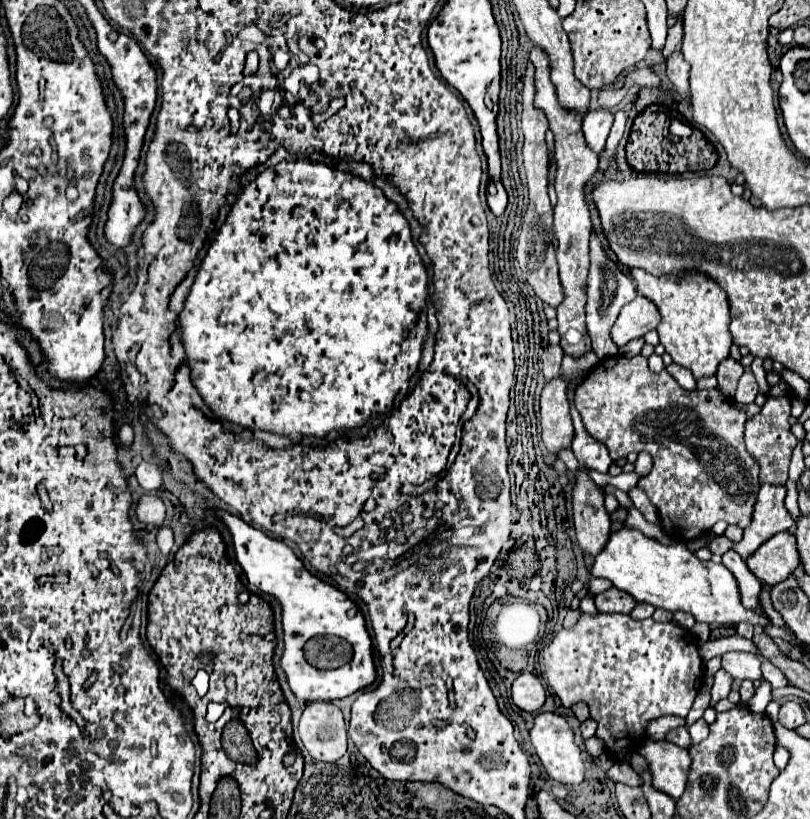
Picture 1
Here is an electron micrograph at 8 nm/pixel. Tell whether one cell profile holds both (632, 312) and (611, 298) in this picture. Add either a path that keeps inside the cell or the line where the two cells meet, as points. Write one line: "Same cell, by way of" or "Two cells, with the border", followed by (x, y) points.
Two cells, with the border (619, 348), (612, 341), (612, 327), (616, 323), (622, 307), (626, 303), (631, 303), (638, 293)

